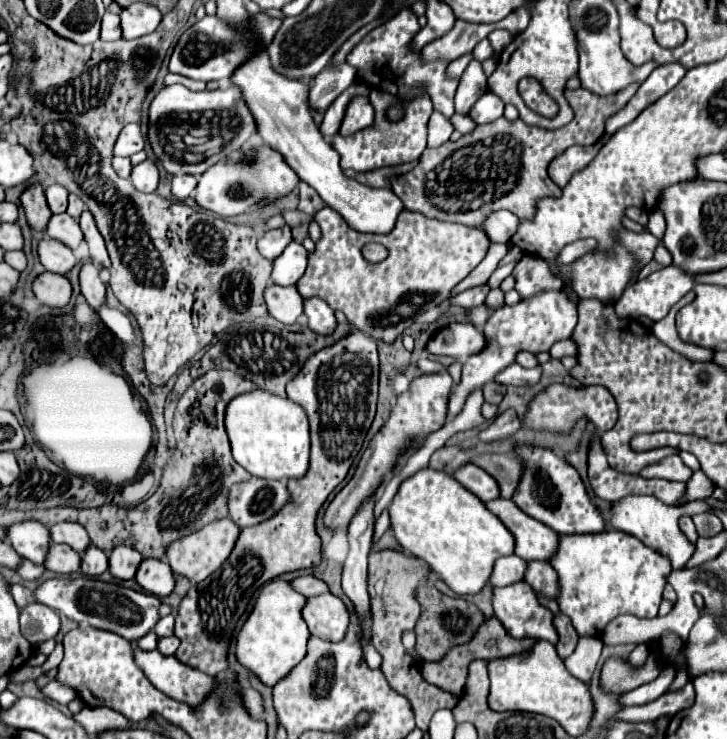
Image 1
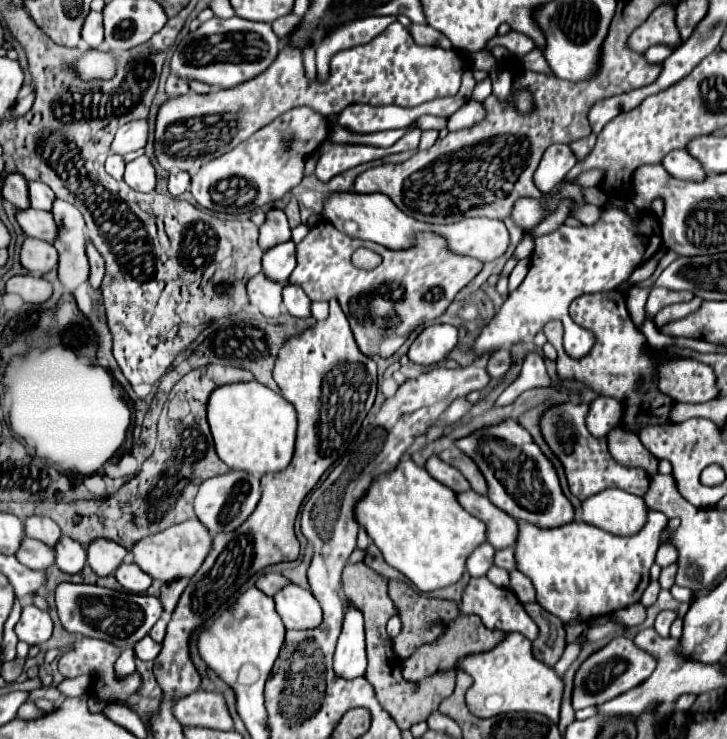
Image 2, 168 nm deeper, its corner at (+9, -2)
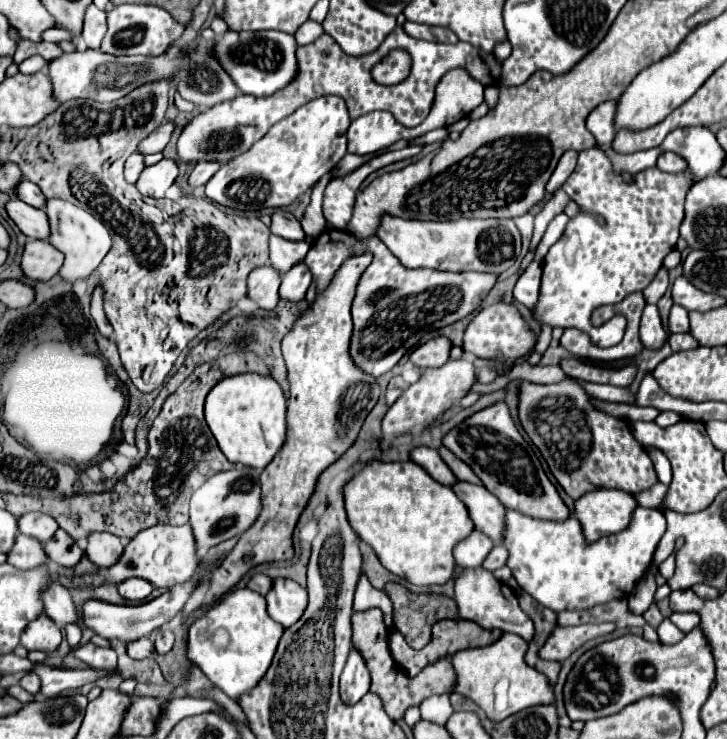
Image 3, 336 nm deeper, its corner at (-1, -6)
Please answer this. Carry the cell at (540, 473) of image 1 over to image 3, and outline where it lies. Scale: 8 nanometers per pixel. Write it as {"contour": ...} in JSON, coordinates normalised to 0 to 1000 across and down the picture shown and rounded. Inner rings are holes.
{"contour":[[[682,545],[644,564],[635,575],[611,591],[611,602],[630,621],[649,632],[649,637],[663,648],[666,659],[682,670],[696,689],[707,689],[713,694],[748,705],[779,705],[784,700],[779,681],[746,635],[732,602],[710,581],[696,545]]]}

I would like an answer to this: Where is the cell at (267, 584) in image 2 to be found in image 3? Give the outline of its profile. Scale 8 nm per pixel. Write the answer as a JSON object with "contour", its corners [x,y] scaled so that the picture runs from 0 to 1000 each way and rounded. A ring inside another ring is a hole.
{"contour":[[[349,778],[344,786],[341,786],[341,794],[347,797],[347,800],[355,800],[358,805],[366,805],[371,797],[374,797],[374,792],[377,792],[377,783],[374,781],[369,781],[369,778]]]}

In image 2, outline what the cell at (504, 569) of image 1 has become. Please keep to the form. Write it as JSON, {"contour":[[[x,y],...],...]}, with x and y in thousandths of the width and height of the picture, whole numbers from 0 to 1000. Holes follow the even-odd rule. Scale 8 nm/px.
{"contour":[[[663,735],[660,740],[655,740],[641,756],[641,773],[649,781],[669,778],[677,765],[680,765],[680,740],[674,740],[674,735]]]}

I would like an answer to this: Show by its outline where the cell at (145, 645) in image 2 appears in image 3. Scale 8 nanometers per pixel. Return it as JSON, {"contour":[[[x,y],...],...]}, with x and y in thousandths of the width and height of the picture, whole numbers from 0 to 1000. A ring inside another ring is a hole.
{"contour":[[[190,865],[187,870],[176,870],[176,886],[182,892],[204,892],[212,886],[212,870],[206,865]]]}

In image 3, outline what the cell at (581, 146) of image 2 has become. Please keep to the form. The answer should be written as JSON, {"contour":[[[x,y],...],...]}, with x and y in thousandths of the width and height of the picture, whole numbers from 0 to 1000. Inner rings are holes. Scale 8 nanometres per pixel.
{"contour":[[[823,196],[798,204],[795,226],[773,250],[773,256],[795,277],[801,277],[801,288],[784,296],[776,318],[757,334],[754,345],[748,348],[743,399],[740,399],[737,415],[732,418],[732,432],[740,440],[757,440],[757,442],[773,442],[773,445],[792,442],[803,448],[820,470],[828,470],[828,472],[845,470],[847,464],[853,464],[861,445],[861,432],[856,426],[847,426],[828,442],[812,440],[812,426],[825,413],[845,413],[856,407],[861,399],[883,394],[900,378],[902,367],[911,361],[911,350],[930,334],[933,307],[941,294],[941,267],[949,250],[952,250],[952,242],[946,242],[946,231],[941,237],[919,237],[902,226],[875,234],[872,248],[858,248],[853,237],[845,237],[839,215]],[[814,291],[828,291],[834,296],[834,304],[831,307],[823,304]]]}

